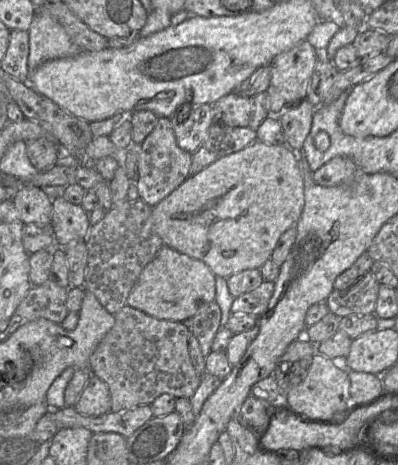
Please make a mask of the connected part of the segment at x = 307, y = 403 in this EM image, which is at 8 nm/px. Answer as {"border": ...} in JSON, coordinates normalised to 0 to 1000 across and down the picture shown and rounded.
{"border":[[[796,757],[789,761],[766,815],[731,834],[719,852],[716,867],[739,892],[774,905],[824,912],[854,910],[872,897],[889,875],[879,869],[879,819],[874,794],[849,776],[857,774],[832,774]]]}

